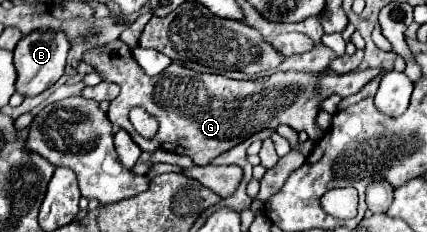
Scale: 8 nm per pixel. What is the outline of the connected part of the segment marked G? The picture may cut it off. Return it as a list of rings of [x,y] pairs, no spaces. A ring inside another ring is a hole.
[[[116,40],[84,52],[82,58],[90,64],[102,80],[120,84],[120,94],[115,98],[107,111],[108,118],[114,126],[124,128],[132,140],[144,150],[154,152],[158,148],[186,154],[196,164],[210,164],[216,156],[240,144],[248,136],[264,130],[278,128],[280,124],[292,126],[294,130],[306,130],[310,140],[318,142],[322,130],[316,126],[316,114],[320,110],[322,96],[338,94],[342,98],[352,96],[362,90],[372,78],[382,76],[384,70],[358,70],[348,74],[306,74],[306,72],[274,72],[256,80],[230,80],[220,74],[200,74],[192,72],[186,66],[172,62],[164,72],[148,78],[136,58],[132,58],[130,46],[122,40]],[[140,106],[158,122],[158,132],[154,138],[144,138],[132,126],[128,112]]]

